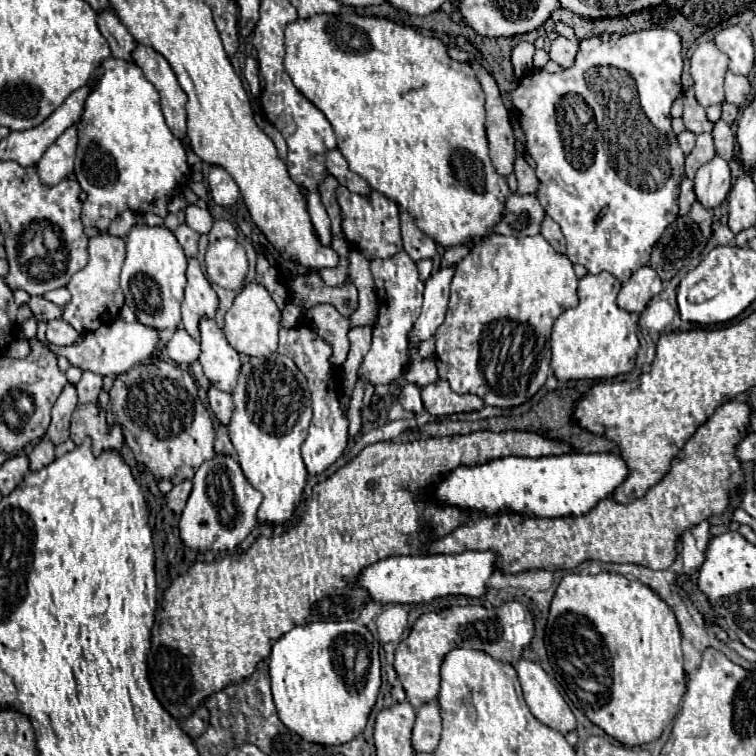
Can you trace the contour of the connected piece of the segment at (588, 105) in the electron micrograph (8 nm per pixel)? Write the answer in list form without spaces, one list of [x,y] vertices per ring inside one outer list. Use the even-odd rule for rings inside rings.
[[[644,30],[644,32],[636,32],[636,34],[626,34],[614,40],[602,40],[602,38],[588,38],[580,42],[580,50],[576,54],[576,62],[572,68],[560,72],[560,74],[550,74],[546,70],[532,70],[530,74],[526,74],[518,88],[512,92],[512,102],[514,108],[518,110],[518,120],[520,126],[524,130],[526,136],[526,150],[528,154],[534,158],[536,162],[536,176],[540,180],[540,188],[536,192],[540,204],[544,206],[546,214],[560,224],[564,238],[566,238],[566,256],[572,264],[582,264],[586,266],[586,270],[590,274],[598,274],[598,272],[610,272],[614,274],[620,282],[628,282],[628,278],[642,266],[646,266],[646,262],[650,260],[650,252],[652,246],[656,244],[656,240],[662,236],[662,232],[666,230],[668,224],[672,224],[678,218],[678,194],[680,194],[680,182],[684,178],[684,154],[676,142],[676,134],[670,128],[670,106],[674,102],[674,98],[680,94],[682,86],[680,86],[680,74],[682,74],[682,50],[680,50],[680,36],[670,32],[670,30]],[[574,114],[578,114],[578,120],[584,124],[584,128],[574,128]],[[638,116],[646,116],[650,122],[640,120]],[[608,206],[606,216],[596,222],[598,212]]]

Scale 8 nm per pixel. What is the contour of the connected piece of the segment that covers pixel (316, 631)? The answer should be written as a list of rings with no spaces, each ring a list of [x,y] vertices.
[[[312,622],[304,626],[296,626],[286,632],[272,646],[272,654],[268,658],[270,680],[272,680],[272,696],[278,710],[280,720],[300,734],[306,742],[316,744],[344,744],[362,734],[366,720],[370,716],[372,706],[376,704],[378,688],[380,688],[380,656],[378,642],[372,638],[366,626],[356,622]]]

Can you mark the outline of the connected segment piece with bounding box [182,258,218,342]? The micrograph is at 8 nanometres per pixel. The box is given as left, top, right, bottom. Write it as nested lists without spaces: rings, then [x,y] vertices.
[[[196,258],[188,260],[188,270],[186,270],[188,286],[182,302],[182,324],[184,330],[198,342],[200,340],[200,320],[202,318],[214,318],[218,310],[218,296],[212,290],[210,282],[200,270],[200,264]]]

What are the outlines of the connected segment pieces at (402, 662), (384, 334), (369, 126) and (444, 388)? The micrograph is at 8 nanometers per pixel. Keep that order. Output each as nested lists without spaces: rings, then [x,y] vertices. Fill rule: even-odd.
[[[506,602],[500,608],[484,606],[452,606],[440,612],[422,614],[408,638],[404,638],[394,652],[394,668],[404,686],[406,698],[414,708],[436,700],[440,690],[440,664],[444,656],[454,648],[476,648],[502,662],[520,660],[524,648],[534,636],[534,618],[520,602]]]
[[[398,252],[388,260],[380,258],[372,260],[372,276],[376,282],[376,296],[378,296],[378,320],[372,326],[372,348],[364,356],[364,362],[360,366],[360,378],[376,386],[376,384],[390,384],[396,380],[406,366],[408,332],[412,330],[412,324],[420,314],[424,282],[420,282],[416,264],[410,260],[406,252]],[[386,262],[392,262],[392,266],[384,268]]]
[[[338,14],[338,16],[312,16],[308,20],[296,20],[286,26],[286,58],[284,58],[286,72],[290,74],[294,86],[316,106],[324,112],[328,122],[332,124],[336,138],[338,138],[338,150],[344,154],[348,166],[352,172],[362,176],[374,190],[382,192],[386,198],[392,198],[396,204],[406,208],[410,216],[418,222],[418,228],[434,238],[444,248],[450,246],[462,246],[466,242],[482,242],[488,232],[494,230],[494,226],[502,220],[502,210],[506,204],[506,198],[510,196],[510,188],[504,176],[500,176],[492,160],[488,156],[488,140],[484,130],[484,92],[476,80],[474,70],[468,64],[456,62],[448,56],[446,46],[436,40],[418,34],[412,26],[400,26],[386,18],[370,18],[370,16],[358,16],[358,14]]]
[[[438,380],[438,382],[432,382],[430,386],[424,386],[422,388],[422,402],[424,402],[424,408],[432,416],[474,412],[474,410],[484,408],[484,402],[478,396],[452,392],[450,384],[446,380]]]

